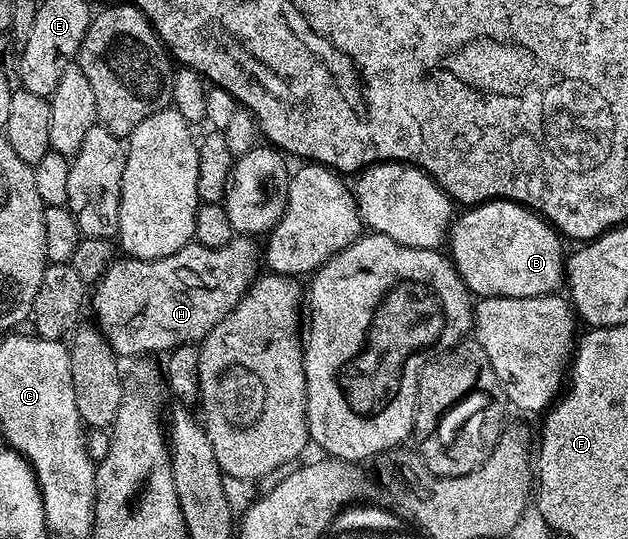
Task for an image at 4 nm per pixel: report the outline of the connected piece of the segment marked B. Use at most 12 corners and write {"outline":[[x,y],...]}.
{"outline":[[510,199],[460,212],[447,254],[482,299],[562,290],[557,228]]}

